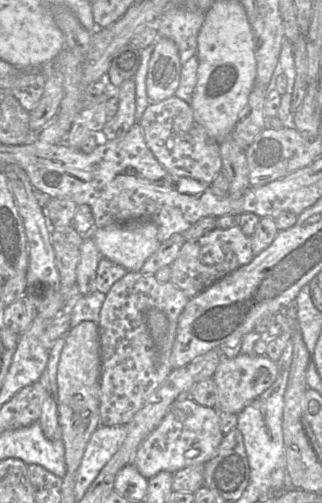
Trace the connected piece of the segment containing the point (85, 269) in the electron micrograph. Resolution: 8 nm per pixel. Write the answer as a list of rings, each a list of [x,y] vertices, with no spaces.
[[[93,225],[90,231],[80,233],[83,243],[81,245],[80,261],[77,266],[77,286],[81,296],[95,291],[94,282],[97,275],[97,268],[101,258],[103,258],[94,241],[96,229],[95,225]]]

